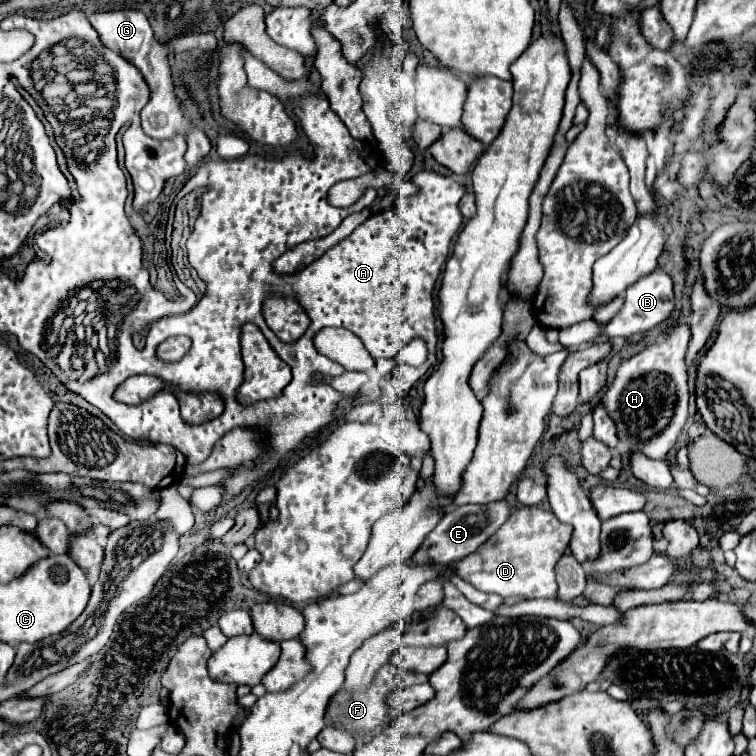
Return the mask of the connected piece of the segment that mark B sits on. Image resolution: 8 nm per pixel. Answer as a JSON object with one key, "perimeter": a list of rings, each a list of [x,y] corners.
{"perimeter":[[[653,270],[651,274],[645,274],[625,290],[625,304],[619,310],[619,314],[609,320],[601,334],[607,338],[629,338],[631,334],[643,334],[647,330],[653,330],[657,324],[661,324],[665,318],[671,316],[673,312],[673,282],[667,272],[663,270]]]}

